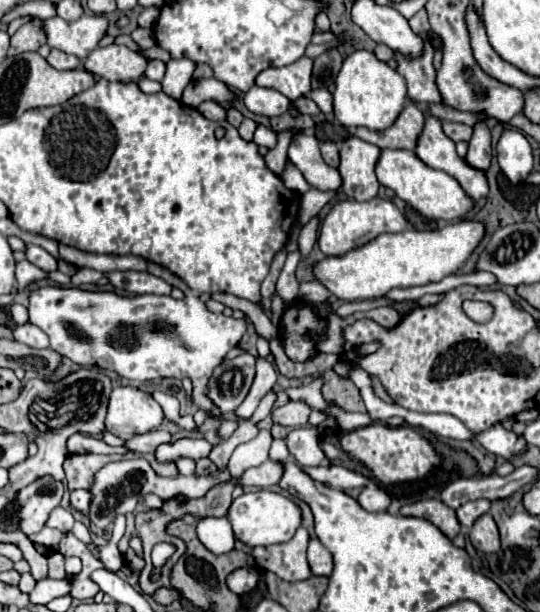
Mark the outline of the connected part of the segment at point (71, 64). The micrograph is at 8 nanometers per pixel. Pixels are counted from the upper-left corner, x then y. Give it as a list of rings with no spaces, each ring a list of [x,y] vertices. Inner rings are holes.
[[[56,48],[50,50],[50,54],[48,54],[46,60],[48,60],[48,64],[54,66],[56,70],[74,70],[74,68],[80,66],[80,60],[78,60],[76,56],[70,56],[70,54],[66,54],[66,52],[62,52],[62,50],[56,50]]]

